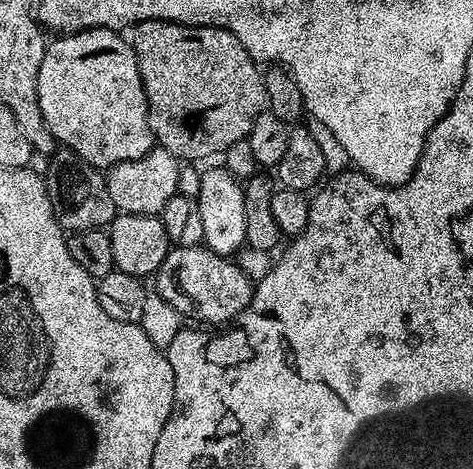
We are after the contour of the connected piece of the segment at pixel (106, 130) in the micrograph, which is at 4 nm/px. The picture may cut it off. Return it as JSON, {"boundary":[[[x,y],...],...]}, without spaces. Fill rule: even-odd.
{"boundary":[[[85,29],[82,33],[61,35],[46,44],[43,63],[39,63],[37,106],[45,126],[58,146],[98,171],[108,171],[121,161],[139,159],[155,145],[137,57],[132,44],[121,37],[124,36],[120,32],[111,29]]]}

